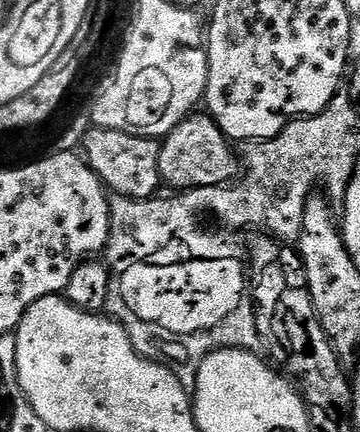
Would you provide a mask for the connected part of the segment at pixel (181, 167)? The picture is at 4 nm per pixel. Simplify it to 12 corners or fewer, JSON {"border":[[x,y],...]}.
{"border":[[205,113],[166,135],[158,173],[170,186],[229,183],[236,150]]}

